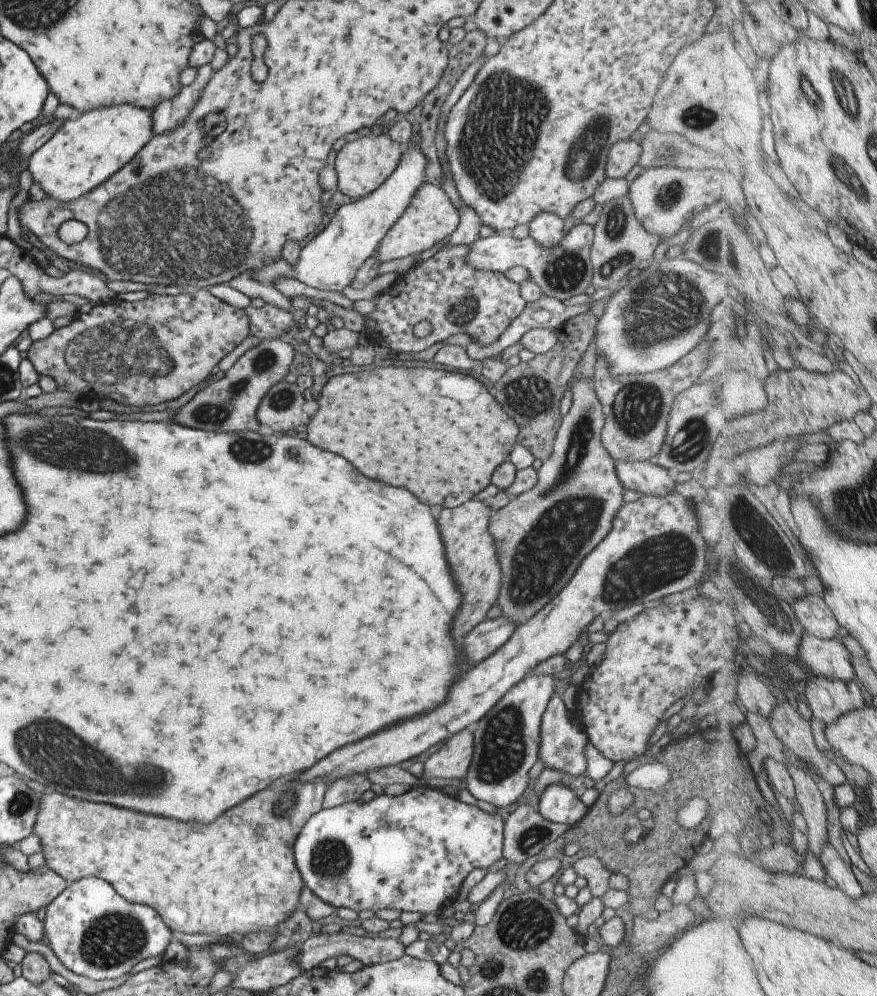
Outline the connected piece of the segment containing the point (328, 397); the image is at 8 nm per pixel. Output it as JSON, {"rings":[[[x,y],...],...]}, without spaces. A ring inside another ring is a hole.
{"rings":[[[385,366],[333,376],[320,391],[317,414],[307,418],[307,440],[343,456],[363,476],[407,488],[421,504],[460,506],[490,484],[489,478],[515,446],[517,424],[505,416],[485,386],[469,374],[437,368]]]}

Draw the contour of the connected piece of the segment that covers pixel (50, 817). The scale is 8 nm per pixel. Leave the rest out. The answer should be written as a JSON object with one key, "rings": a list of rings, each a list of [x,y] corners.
{"rings":[[[295,776],[289,780],[275,780],[277,784],[271,784],[269,788],[257,792],[255,796],[251,796],[249,800],[245,800],[243,804],[231,808],[231,812],[225,812],[223,816],[215,818],[211,824],[203,826],[203,824],[179,824],[175,820],[163,820],[163,818],[155,818],[155,816],[147,816],[147,814],[139,814],[139,812],[131,812],[131,810],[123,810],[123,808],[115,808],[107,804],[98,804],[95,802],[87,802],[77,798],[68,798],[59,792],[46,790],[39,800],[39,812],[35,816],[34,834],[39,836],[41,842],[41,853],[45,858],[44,866],[55,872],[66,884],[76,882],[84,877],[97,876],[105,880],[119,894],[119,897],[125,898],[127,902],[141,902],[151,906],[153,911],[161,918],[163,924],[167,926],[169,931],[181,932],[181,934],[206,934],[207,936],[240,936],[241,938],[256,930],[271,931],[276,928],[279,922],[283,922],[285,918],[289,918],[289,914],[295,910],[295,906],[299,904],[299,894],[305,887],[297,868],[295,868],[295,860],[293,860],[293,842],[299,836],[303,828],[303,824],[311,818],[311,816],[322,807],[322,797],[326,792],[327,779],[309,780],[309,782],[299,782]]]}

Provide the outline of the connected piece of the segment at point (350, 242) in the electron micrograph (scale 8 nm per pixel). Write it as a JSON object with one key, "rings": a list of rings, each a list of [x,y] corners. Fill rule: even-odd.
{"rings":[[[403,146],[403,154],[399,165],[395,171],[379,186],[374,192],[368,196],[357,199],[339,207],[333,212],[329,224],[322,232],[319,232],[315,238],[309,241],[306,246],[300,250],[299,257],[292,267],[287,265],[280,256],[275,261],[268,261],[267,265],[260,265],[259,269],[252,269],[250,273],[255,282],[263,284],[263,286],[272,287],[280,277],[290,277],[308,287],[320,289],[325,292],[342,292],[343,288],[350,286],[351,280],[355,277],[356,271],[376,252],[380,241],[387,233],[387,230],[395,223],[395,220],[401,216],[410,199],[414,197],[414,193],[422,187],[424,183],[424,168],[426,159],[418,147],[407,148]]]}

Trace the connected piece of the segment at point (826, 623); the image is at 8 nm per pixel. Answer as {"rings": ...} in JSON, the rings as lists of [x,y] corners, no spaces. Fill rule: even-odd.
{"rings":[[[808,594],[797,600],[792,609],[807,634],[825,640],[839,636],[837,618],[823,598]]]}

